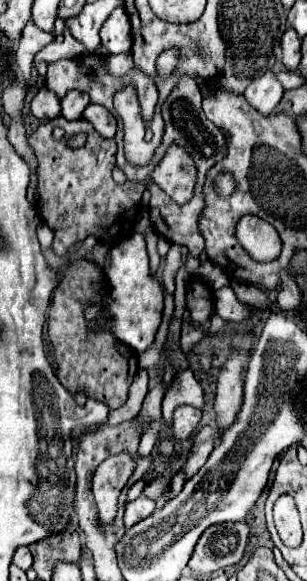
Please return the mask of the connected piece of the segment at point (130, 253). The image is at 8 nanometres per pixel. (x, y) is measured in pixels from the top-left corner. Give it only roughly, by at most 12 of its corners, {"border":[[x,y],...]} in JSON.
{"border":[[141,233],[111,249],[107,309],[121,343],[143,353],[163,293]]}

